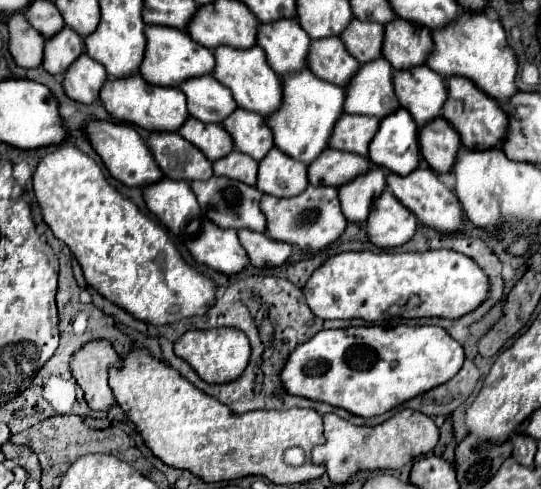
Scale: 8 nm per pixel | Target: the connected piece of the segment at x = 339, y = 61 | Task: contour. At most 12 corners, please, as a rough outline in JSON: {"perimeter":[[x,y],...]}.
{"perimeter":[[340,38],[312,40],[308,68],[346,86],[360,62]]}

